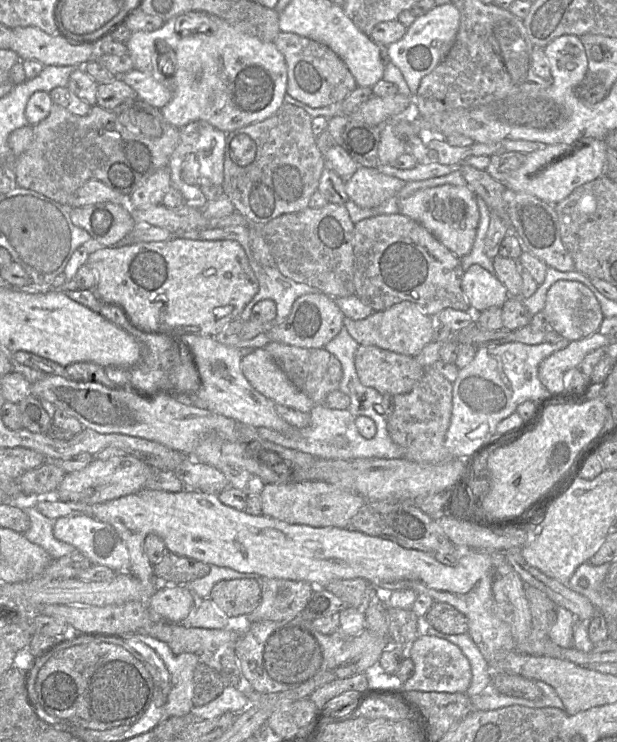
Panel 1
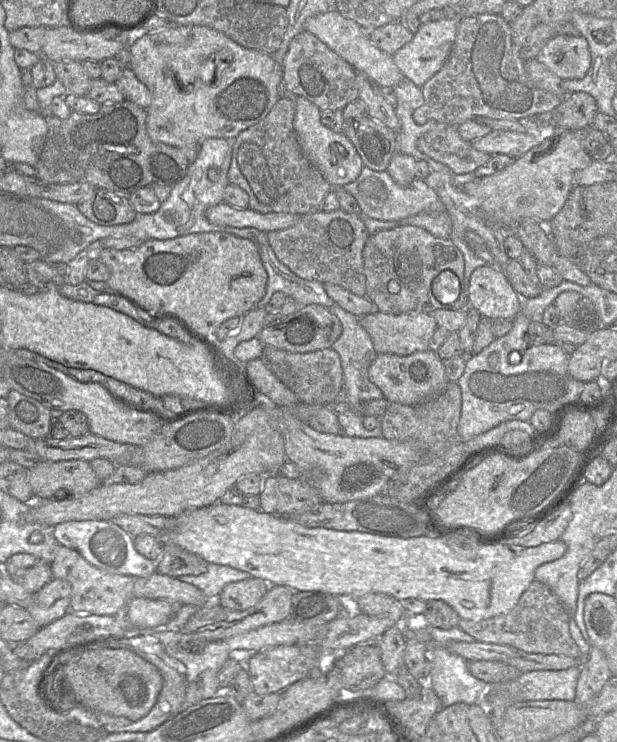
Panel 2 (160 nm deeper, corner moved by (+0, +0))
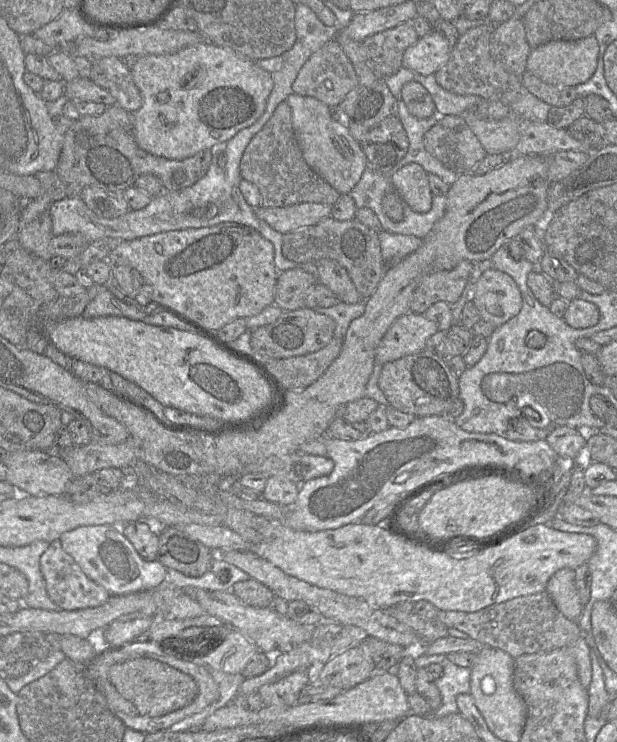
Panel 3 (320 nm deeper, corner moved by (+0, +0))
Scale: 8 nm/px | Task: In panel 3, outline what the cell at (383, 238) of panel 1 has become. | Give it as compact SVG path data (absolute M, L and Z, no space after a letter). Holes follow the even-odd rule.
M462 260L451 270L427 274L414 292L410 312L424 314L430 306L439 301L452 306L460 299L473 271L474 262Z

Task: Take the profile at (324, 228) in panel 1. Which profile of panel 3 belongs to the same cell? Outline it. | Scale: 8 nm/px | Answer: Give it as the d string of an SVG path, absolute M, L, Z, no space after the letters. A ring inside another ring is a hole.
M329 216L315 225L285 233L282 253L287 259L297 263L317 262L323 258L335 260L347 270L363 299L374 293L387 269L378 233L356 218L338 221Z

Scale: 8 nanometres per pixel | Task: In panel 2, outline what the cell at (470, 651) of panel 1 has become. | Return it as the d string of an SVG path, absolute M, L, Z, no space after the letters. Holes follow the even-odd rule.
M428 626L426 629L428 629L430 637L435 644L425 653L425 657L433 664L431 674L426 684L429 685L440 698L443 707L448 707L455 703L464 703L469 706L474 703L481 704L482 699L483 706L485 707L485 697L489 694L492 686L473 677L467 668L467 660L444 647L450 642L462 641L473 643L476 641L475 638L457 626L450 629Z

